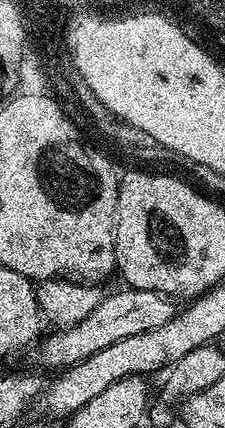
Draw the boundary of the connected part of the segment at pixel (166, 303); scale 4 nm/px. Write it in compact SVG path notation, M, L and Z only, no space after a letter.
M124 289L117 290L114 294L106 293L91 312L91 316L79 320L79 324L49 332L53 334L46 333L35 346L38 364L46 366L47 369L53 370L52 372L74 366L87 360L87 356L95 356L95 352L103 352L103 348L119 340L127 340L127 336L139 336L139 332L151 332L151 328L160 328L174 318L174 299L150 290Z

